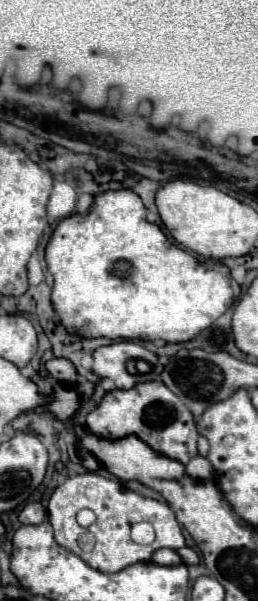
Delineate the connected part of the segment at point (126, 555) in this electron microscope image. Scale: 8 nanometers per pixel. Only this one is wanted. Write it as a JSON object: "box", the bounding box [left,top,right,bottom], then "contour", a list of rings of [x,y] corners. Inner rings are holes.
{"box":[48,473,200,573],"contour":[[[82,473],[82,475],[76,475],[76,477],[68,477],[50,497],[48,521],[54,527],[54,539],[58,541],[58,545],[62,545],[68,551],[76,553],[90,567],[94,567],[94,569],[98,569],[102,573],[116,573],[116,571],[126,569],[128,565],[150,561],[152,553],[156,549],[160,549],[160,547],[176,549],[182,555],[182,561],[186,565],[198,565],[200,563],[200,558],[196,555],[196,551],[186,547],[180,523],[176,521],[176,515],[170,509],[170,505],[166,505],[166,503],[162,503],[158,499],[142,497],[142,495],[126,489],[120,481],[106,479],[106,477],[98,475],[98,473]],[[80,509],[92,509],[96,513],[94,527],[82,529],[76,523],[76,513]],[[138,521],[150,521],[154,525],[156,539],[154,539],[152,545],[134,545],[134,541],[130,539],[130,527],[132,527],[132,523],[138,523]],[[86,531],[94,535],[94,547],[90,551],[82,549],[82,545],[80,545],[80,537]]]}

